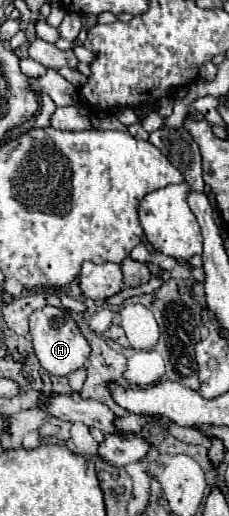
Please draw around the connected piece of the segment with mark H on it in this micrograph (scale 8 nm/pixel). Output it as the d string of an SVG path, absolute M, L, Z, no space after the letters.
M45 307L33 313L33 317L29 319L31 325L31 337L33 337L33 347L35 347L35 355L39 359L39 363L43 365L43 369L49 375L55 377L65 377L77 369L83 369L91 347L87 343L87 339L81 335L81 331L77 329L75 321L71 319L69 311L59 309L59 307Z

